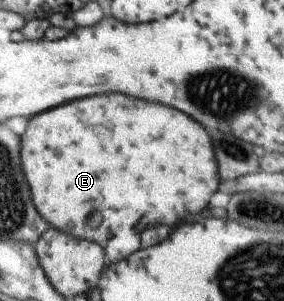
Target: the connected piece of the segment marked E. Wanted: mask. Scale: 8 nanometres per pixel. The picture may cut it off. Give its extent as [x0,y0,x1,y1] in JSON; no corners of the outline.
[21,93,218,247]

